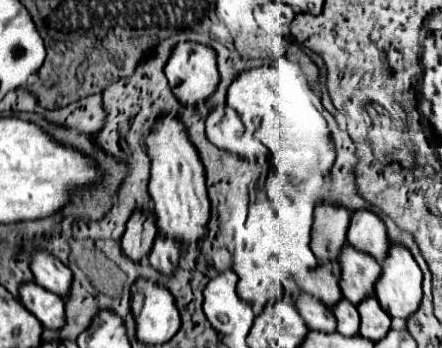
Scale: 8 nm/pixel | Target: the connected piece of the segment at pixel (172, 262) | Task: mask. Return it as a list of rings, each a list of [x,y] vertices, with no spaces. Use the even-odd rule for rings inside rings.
[[[158,236],[154,240],[154,246],[152,246],[152,252],[150,252],[148,260],[150,260],[150,266],[154,270],[170,276],[178,266],[178,258],[180,258],[178,242],[172,242],[172,240],[166,240],[166,238]]]

